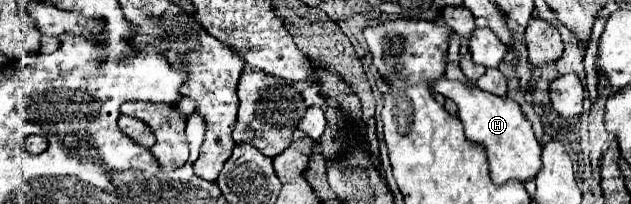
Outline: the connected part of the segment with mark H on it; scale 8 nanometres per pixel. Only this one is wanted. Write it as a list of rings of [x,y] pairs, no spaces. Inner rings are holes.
[[[445,77],[435,81],[433,89],[437,93],[441,93],[443,97],[449,97],[457,103],[459,119],[465,127],[467,139],[481,143],[487,149],[489,173],[491,173],[491,179],[495,185],[503,185],[513,179],[525,183],[525,181],[531,181],[539,175],[539,171],[541,171],[541,143],[537,147],[533,127],[525,119],[521,107],[515,101],[481,91],[477,85],[469,87],[459,81],[449,81]]]

